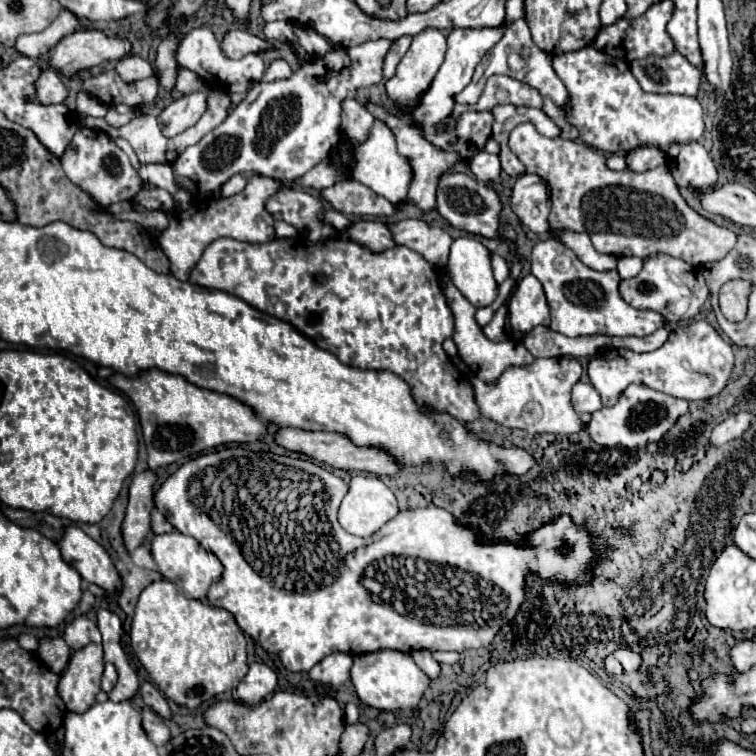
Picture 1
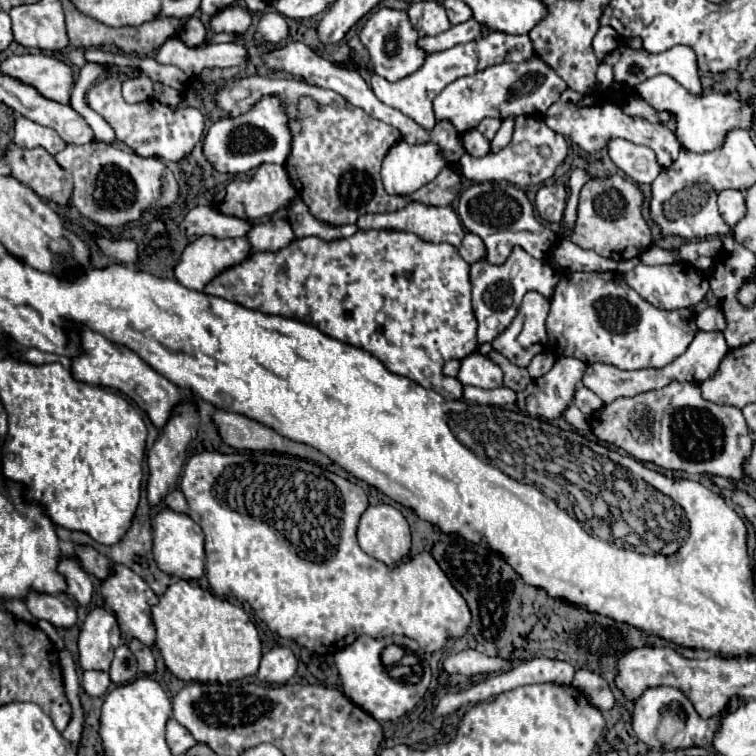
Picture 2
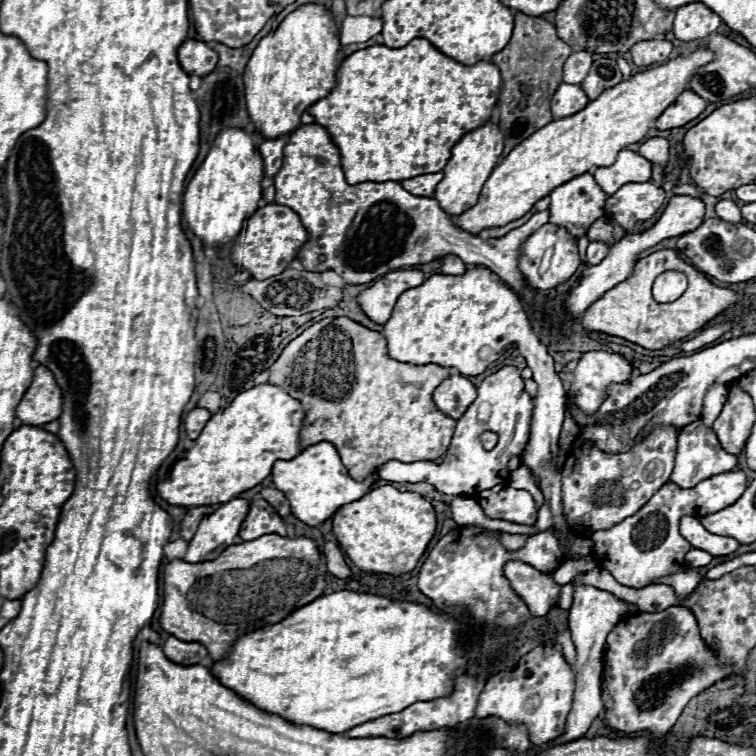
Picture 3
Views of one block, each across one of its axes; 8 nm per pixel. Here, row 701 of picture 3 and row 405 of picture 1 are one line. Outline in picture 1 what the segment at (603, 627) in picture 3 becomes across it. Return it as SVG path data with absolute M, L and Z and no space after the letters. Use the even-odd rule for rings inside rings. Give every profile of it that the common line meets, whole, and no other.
M578 382L574 388L572 388L572 404L574 404L574 410L578 414L582 412L596 412L602 408L602 402L600 402L600 394L594 390L592 384L586 384L586 382Z

